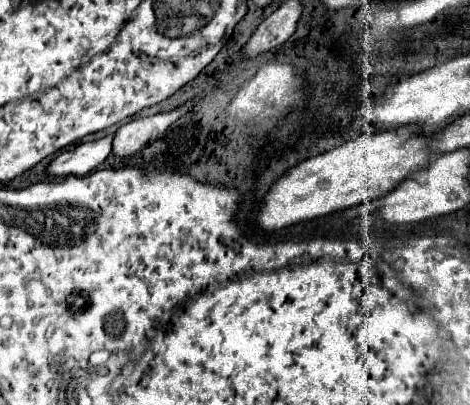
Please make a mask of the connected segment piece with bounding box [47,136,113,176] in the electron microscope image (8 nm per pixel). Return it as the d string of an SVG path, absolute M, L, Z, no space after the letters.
M105 136L93 142L85 142L69 152L63 152L59 158L55 158L47 174L51 176L85 176L91 170L95 170L101 162L107 160L107 156L113 150L113 136Z

